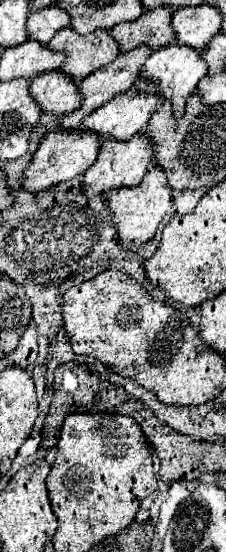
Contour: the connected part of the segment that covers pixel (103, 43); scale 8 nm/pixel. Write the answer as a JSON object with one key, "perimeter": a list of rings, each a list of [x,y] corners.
{"perimeter":[[[70,26],[58,30],[56,36],[48,42],[48,48],[66,52],[66,62],[62,70],[70,74],[76,82],[108,66],[120,54],[120,46],[108,30],[94,30],[90,36],[82,38]]]}

